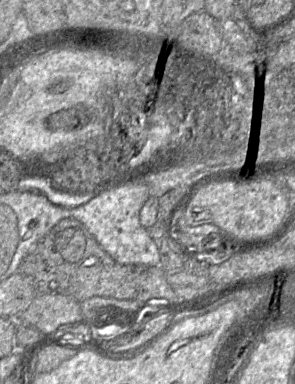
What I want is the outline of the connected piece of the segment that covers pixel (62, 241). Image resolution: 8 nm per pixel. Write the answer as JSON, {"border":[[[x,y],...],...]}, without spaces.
{"border":[[[64,218],[58,222],[34,247],[34,249],[24,258],[23,262],[19,267],[20,273],[25,275],[30,279],[32,284],[36,288],[36,294],[38,293],[60,293],[64,295],[69,295],[75,298],[79,303],[90,299],[92,297],[107,297],[115,298],[118,300],[124,299],[134,299],[136,293],[139,290],[140,286],[143,284],[144,280],[147,278],[147,271],[149,267],[146,265],[120,265],[113,258],[111,258],[104,249],[98,244],[94,236],[87,230],[87,228],[78,220],[74,218]]]}

